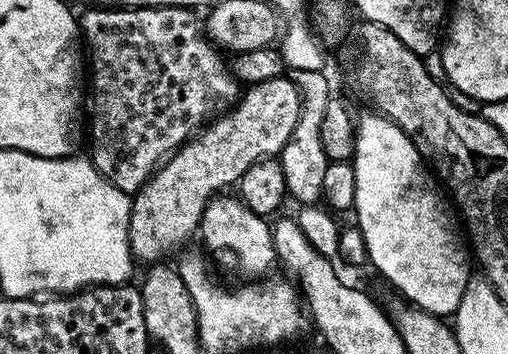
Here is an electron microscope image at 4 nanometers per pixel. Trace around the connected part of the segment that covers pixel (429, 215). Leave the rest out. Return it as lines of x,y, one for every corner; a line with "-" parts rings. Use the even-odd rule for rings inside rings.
371,114
359,116
356,125
356,153
350,160
356,186
354,223
366,241
368,263
376,266
413,307
420,307
441,317
455,316
470,278
470,247
462,234
461,224
441,184
426,166
426,160
418,153
414,141
410,141
410,137
406,137
406,133
402,133
402,129
398,129
398,125
394,125
394,121
385,115

